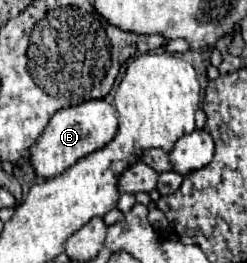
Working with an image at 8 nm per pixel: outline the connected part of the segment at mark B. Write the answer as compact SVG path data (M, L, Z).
M88 100L78 106L64 108L62 112L56 112L52 116L50 124L42 132L34 148L30 148L30 162L38 176L54 178L62 174L66 168L70 168L78 158L88 156L90 152L106 146L114 138L116 128L118 128L116 108L106 100Z

